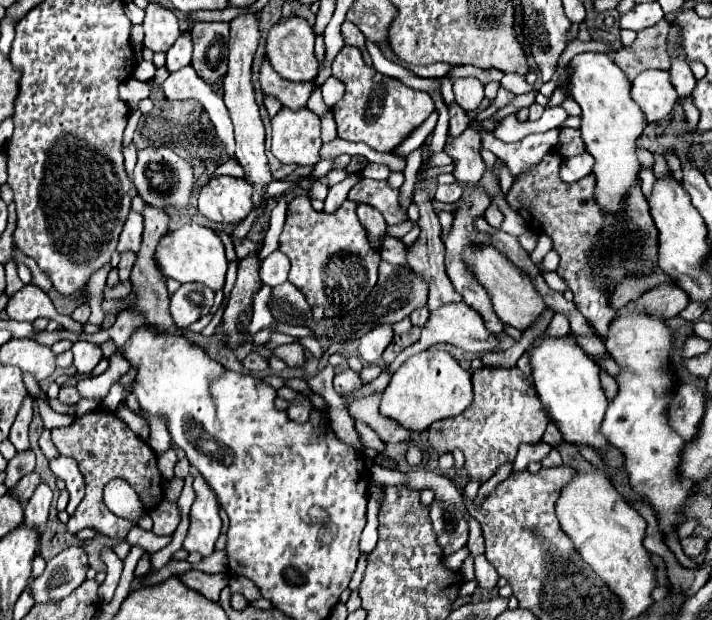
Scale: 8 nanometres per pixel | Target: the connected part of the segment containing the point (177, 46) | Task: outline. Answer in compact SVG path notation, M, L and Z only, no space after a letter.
M184 33L172 45L172 49L166 53L166 69L168 69L168 73L174 73L174 71L190 65L190 57L192 57L192 39L190 39L188 33Z

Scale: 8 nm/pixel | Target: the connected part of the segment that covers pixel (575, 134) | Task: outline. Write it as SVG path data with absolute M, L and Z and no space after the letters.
M562 129L556 149L564 158L585 152L584 143L580 141L580 131L578 129Z

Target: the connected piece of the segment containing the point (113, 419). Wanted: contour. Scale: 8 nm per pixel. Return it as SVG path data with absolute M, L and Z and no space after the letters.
M102 407L76 417L74 423L68 427L52 429L52 443L56 445L60 455L68 455L78 461L78 469L85 479L84 499L68 521L70 533L90 527L112 539L124 539L128 535L132 523L116 517L112 511L108 511L108 507L102 501L102 491L106 483L116 477L128 481L136 489L144 503L144 509L152 509L164 497L162 475L156 467L156 453L152 453L152 449L142 439L138 439L138 435L124 421L120 421L114 413Z

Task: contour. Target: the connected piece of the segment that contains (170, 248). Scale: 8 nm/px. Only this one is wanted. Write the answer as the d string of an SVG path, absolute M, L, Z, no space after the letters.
M198 223L182 225L180 229L170 231L160 239L160 245L156 247L154 257L164 277L172 277L180 283L198 281L198 283L208 285L215 293L214 305L210 310L210 314L215 314L222 303L222 287L224 287L224 277L226 277L226 267L228 267L228 261L224 257L224 245L216 231L202 227Z

